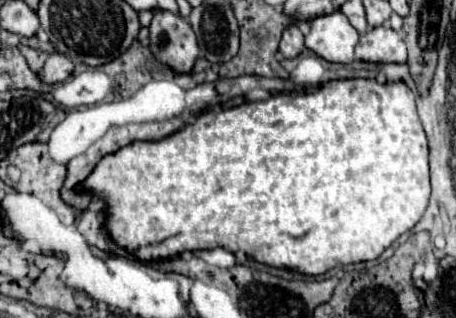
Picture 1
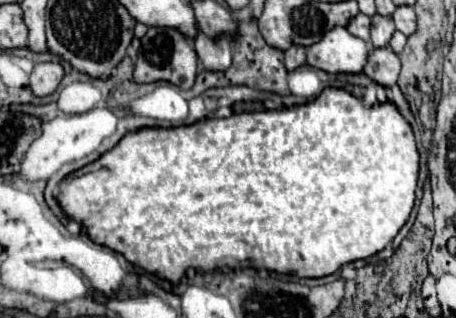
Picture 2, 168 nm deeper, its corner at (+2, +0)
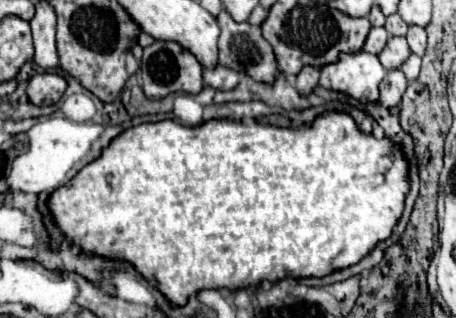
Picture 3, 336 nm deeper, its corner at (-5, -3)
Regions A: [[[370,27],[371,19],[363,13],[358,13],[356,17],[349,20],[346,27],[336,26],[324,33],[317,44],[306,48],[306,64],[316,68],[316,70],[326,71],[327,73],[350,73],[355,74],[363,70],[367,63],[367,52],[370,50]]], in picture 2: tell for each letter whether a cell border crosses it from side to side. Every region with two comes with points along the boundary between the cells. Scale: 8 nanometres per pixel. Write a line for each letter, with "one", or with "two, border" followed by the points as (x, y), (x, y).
A: two, border (346, 27), (354, 36), (358, 36), (368, 43)

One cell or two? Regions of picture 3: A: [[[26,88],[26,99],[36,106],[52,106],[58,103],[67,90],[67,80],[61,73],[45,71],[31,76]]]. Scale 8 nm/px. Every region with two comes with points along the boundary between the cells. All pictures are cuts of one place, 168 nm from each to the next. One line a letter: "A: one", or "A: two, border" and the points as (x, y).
A: one

